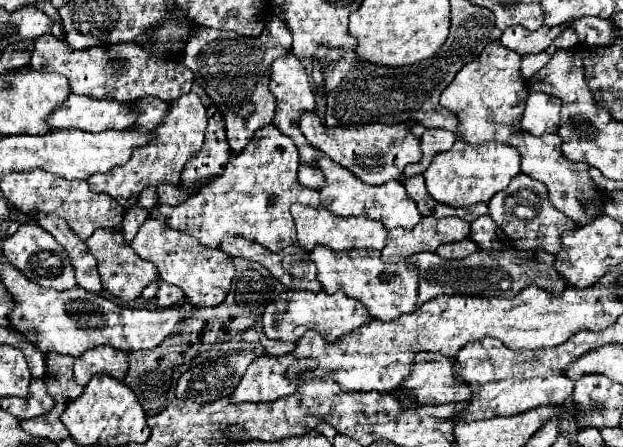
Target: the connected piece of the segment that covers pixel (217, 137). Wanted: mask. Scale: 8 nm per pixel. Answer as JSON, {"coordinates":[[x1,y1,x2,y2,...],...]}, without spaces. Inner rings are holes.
{"coordinates":[[195,82,193,92,201,98,201,102,207,106,207,134,205,134,205,144,201,148,199,154,195,154,191,160,187,160,183,172,181,172,181,184,189,184,189,182,197,182,209,176,219,176,225,170,225,164,229,162,229,146,223,134,223,116,219,114,219,110,215,110,215,106,211,106,211,100,207,98,207,94,203,94,201,86]]}

